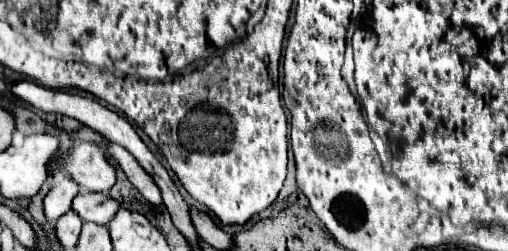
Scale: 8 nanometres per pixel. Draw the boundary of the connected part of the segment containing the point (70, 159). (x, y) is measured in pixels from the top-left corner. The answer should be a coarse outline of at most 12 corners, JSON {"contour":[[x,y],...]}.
{"contour":[[75,143],[63,171],[79,191],[107,193],[115,167],[93,143]]}

